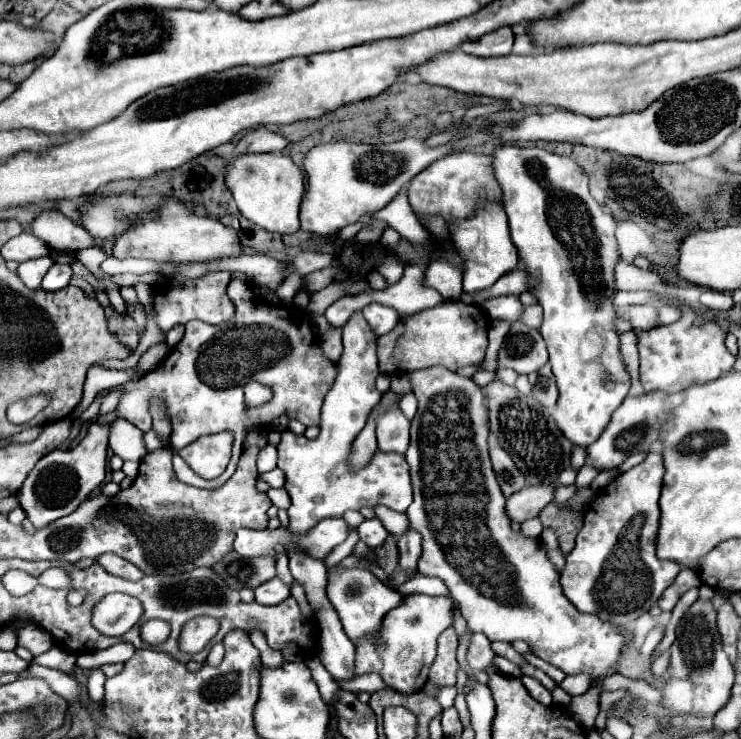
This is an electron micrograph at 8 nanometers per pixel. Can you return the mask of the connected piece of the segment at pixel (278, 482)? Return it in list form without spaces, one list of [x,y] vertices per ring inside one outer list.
[[[272,469],[268,473],[262,473],[260,479],[266,481],[270,487],[284,487],[284,473],[280,469]]]

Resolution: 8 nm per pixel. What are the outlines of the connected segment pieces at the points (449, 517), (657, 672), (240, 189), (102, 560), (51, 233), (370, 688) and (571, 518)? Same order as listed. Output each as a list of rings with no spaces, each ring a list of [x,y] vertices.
[[[444,367],[406,373],[406,377],[418,399],[418,413],[412,419],[410,447],[406,451],[414,487],[414,501],[406,515],[410,527],[422,535],[420,573],[440,577],[448,585],[452,599],[458,603],[462,615],[466,615],[472,633],[484,633],[490,641],[512,643],[522,639],[536,657],[560,667],[566,675],[586,673],[590,679],[614,675],[626,645],[622,629],[594,615],[580,613],[562,593],[558,573],[548,561],[540,539],[526,539],[522,533],[510,529],[510,519],[504,513],[506,499],[488,457],[488,411],[484,407],[482,389],[472,379],[460,377]]]
[[[664,652],[659,658],[654,660],[651,664],[651,672],[655,677],[661,677],[669,666],[670,655]]]
[[[280,153],[264,155],[242,155],[226,169],[226,183],[236,199],[240,213],[252,223],[260,225],[266,231],[292,235],[300,229],[298,213],[304,197],[304,175],[300,167],[292,163],[290,157]]]
[[[102,555],[98,557],[98,563],[112,575],[118,575],[122,579],[130,579],[130,581],[138,581],[142,577],[142,573],[132,565],[128,563],[126,559],[118,557],[118,555]]]
[[[44,209],[30,225],[30,231],[52,251],[80,251],[94,243],[90,233],[66,219],[58,209]]]
[[[376,673],[357,676],[348,681],[336,680],[336,682],[341,689],[354,693],[357,693],[357,691],[366,691],[372,694],[374,691],[386,688],[380,675]]]
[[[548,503],[540,511],[540,521],[544,527],[550,527],[552,531],[556,531],[560,549],[564,555],[568,555],[574,549],[574,539],[576,539],[576,533],[580,531],[582,515],[564,509],[564,505]]]

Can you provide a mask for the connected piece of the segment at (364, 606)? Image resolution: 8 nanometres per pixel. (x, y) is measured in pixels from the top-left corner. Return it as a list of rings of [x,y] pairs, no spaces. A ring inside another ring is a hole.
[[[334,565],[328,571],[332,573],[332,577],[328,577],[328,599],[338,611],[346,635],[352,641],[364,635],[376,635],[384,615],[402,601],[402,595],[396,589],[388,589],[388,585],[384,585],[384,581],[380,581],[372,571],[360,567],[340,569],[338,565]]]

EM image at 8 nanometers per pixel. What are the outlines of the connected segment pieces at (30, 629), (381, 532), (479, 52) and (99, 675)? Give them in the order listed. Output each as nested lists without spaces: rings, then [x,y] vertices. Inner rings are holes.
[[[28,623],[26,627],[18,629],[16,633],[20,633],[18,643],[22,647],[26,647],[30,653],[38,655],[38,653],[44,653],[44,651],[48,651],[52,647],[52,637],[46,631],[42,631],[38,625]]]
[[[366,519],[360,527],[358,527],[358,533],[360,533],[360,541],[364,541],[370,549],[374,547],[380,547],[384,543],[384,539],[388,537],[388,531],[384,529],[384,525],[380,523],[380,519]]]
[[[500,27],[492,33],[486,33],[474,41],[464,41],[460,45],[460,49],[464,53],[476,55],[476,57],[500,57],[500,55],[508,55],[514,43],[514,35],[510,27]]]
[[[100,669],[88,671],[88,693],[90,693],[90,699],[96,703],[104,699],[104,681],[106,681],[106,675]]]

